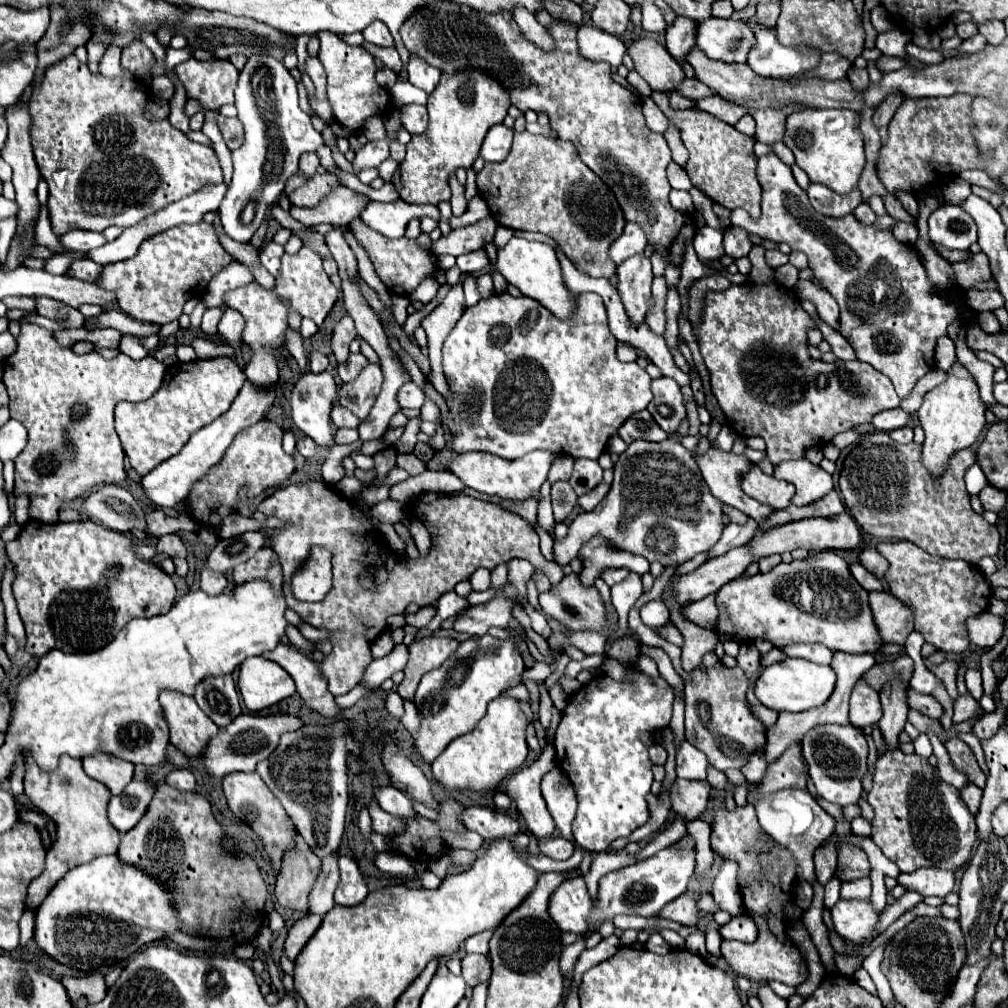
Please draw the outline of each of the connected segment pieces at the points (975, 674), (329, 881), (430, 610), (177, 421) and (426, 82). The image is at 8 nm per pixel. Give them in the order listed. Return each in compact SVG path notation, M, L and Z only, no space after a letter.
M967 669L967 671L965 671L965 685L967 685L967 691L969 691L975 699L979 699L979 697L983 695L982 683L980 671L977 671L977 669Z
M337 855L323 859L321 873L309 893L309 913L313 913L313 915L325 915L335 905L333 891L339 881L339 869L337 869L335 861L337 861Z
M421 607L415 615L405 613L405 619L409 625L421 629L421 627L427 627L427 623L433 619L433 613L435 613L435 607Z
M229 357L195 359L191 363L175 363L167 367L165 379L151 399L141 403L117 403L115 431L131 467L139 475L147 475L161 461L179 453L195 431L215 421L231 407L243 383L245 373Z
M409 57L409 63L407 63L407 73L409 73L409 81L423 89L425 93L433 93L437 83L439 83L439 69L427 65L425 61L419 61L417 57Z

